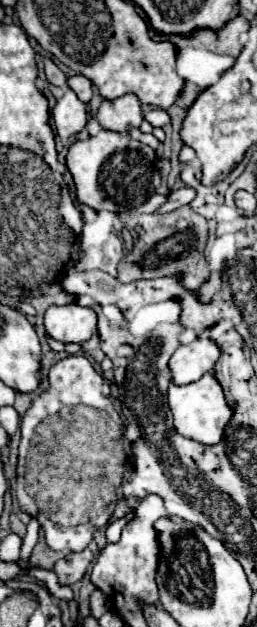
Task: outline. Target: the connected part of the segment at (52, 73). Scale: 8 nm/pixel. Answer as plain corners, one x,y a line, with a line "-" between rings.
44,58
44,72
46,72
46,80
50,84
54,84
54,86
66,86
64,72
50,58

